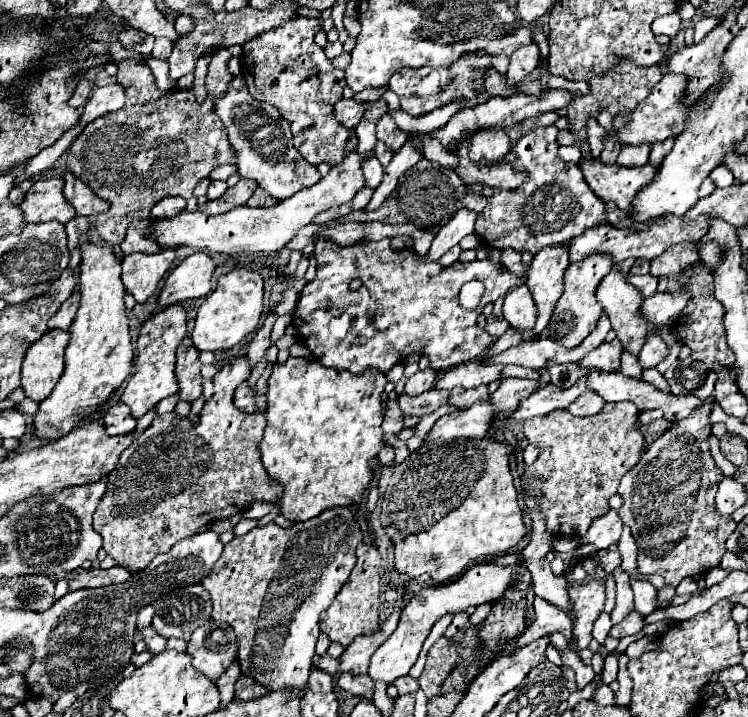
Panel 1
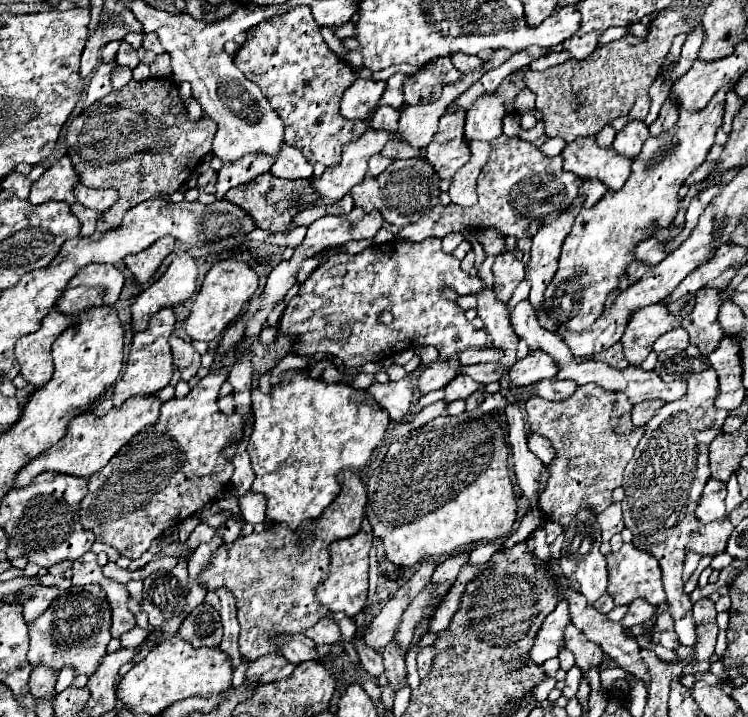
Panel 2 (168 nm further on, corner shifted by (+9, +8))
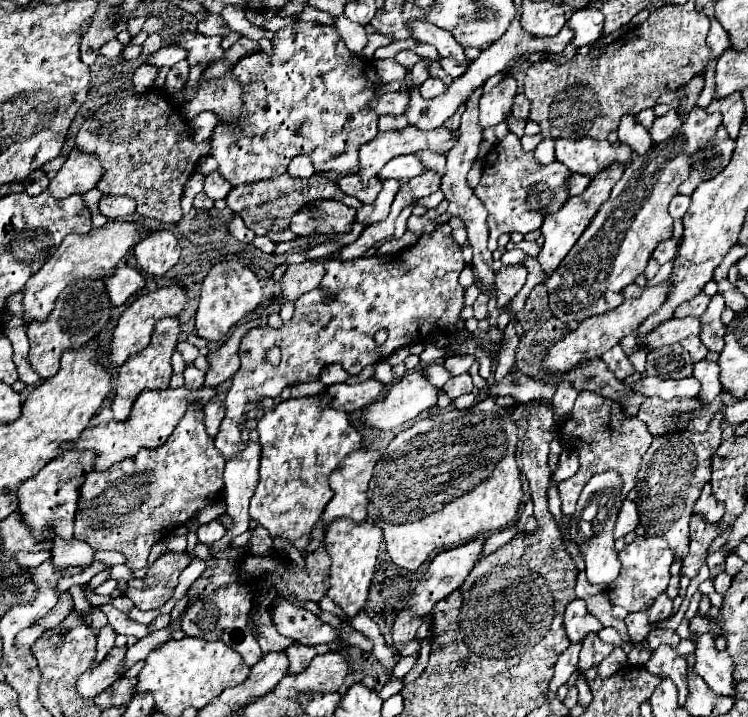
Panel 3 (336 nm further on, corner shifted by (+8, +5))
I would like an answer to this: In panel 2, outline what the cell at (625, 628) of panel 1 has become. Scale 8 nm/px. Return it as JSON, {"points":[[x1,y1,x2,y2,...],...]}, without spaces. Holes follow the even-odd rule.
{"points":[[635,599,631,605,629,605,629,611,627,615,619,621,623,629,629,629,633,625,641,625,643,621,647,621,651,615,655,613,655,607,645,603,645,599]]}

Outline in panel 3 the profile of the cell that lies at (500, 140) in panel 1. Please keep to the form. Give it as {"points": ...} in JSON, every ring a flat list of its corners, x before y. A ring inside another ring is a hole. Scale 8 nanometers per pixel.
{"points":[[506,76,480,100,480,126,490,128,504,122,506,114,512,110,512,100,516,96,518,84,512,76]]}

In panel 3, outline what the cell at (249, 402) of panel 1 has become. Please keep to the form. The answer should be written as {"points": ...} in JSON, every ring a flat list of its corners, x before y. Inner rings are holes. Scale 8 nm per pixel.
{"points":[[210,400,204,408,204,426,206,426,206,432,208,436,216,436,218,434,218,426,224,418,224,406,222,406,222,400]]}

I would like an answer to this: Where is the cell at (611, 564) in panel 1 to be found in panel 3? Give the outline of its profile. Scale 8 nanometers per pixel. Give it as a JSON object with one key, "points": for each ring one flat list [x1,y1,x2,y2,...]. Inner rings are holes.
{"points":[[638,536,632,544,626,544,626,548,620,552,622,570,618,578,608,586,608,594,612,604,622,606,630,612,642,612,648,610,654,600,666,592,668,580,670,580,670,566,674,562,674,554,668,546,668,542,660,536]]}

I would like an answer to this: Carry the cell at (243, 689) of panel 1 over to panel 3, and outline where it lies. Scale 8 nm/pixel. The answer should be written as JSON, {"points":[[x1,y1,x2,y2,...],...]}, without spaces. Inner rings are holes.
{"points":[[294,642,290,648,286,648,286,654,290,658,290,674,300,674,302,670,306,670,310,666,312,658,316,656,316,648]]}

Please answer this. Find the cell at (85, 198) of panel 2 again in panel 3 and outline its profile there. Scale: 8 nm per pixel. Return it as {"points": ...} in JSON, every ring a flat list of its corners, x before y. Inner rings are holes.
{"points":[[104,196,100,200,100,212,110,220,124,218,136,212,136,202,126,196]]}

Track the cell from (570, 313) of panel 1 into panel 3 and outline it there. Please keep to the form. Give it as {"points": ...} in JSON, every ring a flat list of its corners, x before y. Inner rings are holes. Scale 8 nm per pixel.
{"points":[[694,107,676,136,650,148,646,156,636,154,632,158,624,176,614,186,610,200,602,204,580,242,574,244,572,250,578,254,568,252,546,282,550,308,562,322,582,322,616,308,624,300,622,290,644,272,654,246,672,238,668,204,678,194,678,186,688,178,690,156,714,138,721,118,719,113,708,114,705,109]]}

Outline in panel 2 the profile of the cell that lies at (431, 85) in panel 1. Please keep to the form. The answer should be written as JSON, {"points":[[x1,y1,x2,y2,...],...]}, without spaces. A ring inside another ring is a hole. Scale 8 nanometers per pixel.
{"points":[[437,57,423,65,415,75,403,83,405,105,421,105,439,99,445,85,453,85,461,79,461,71,453,67,449,57]]}

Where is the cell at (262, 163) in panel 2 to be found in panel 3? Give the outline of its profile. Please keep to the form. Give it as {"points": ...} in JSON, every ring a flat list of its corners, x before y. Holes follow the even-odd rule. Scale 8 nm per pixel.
{"points":[[294,22,286,28,280,28,278,30,278,36,272,40,274,44,274,56,268,56,264,52,258,52,258,54,252,54,248,58,242,58,242,62,238,62,232,70,232,76,242,84,244,92,242,92,242,102,244,102,244,108,242,108,242,116,240,116,240,128,232,128,232,126,226,126,222,120,218,120,218,126,214,128,212,132,212,138,210,138,210,144,212,144,212,150,210,150,210,156,216,158,216,162,220,164,218,166,218,172,224,174,224,178,230,180,232,186,240,186,240,184,248,184,248,182,258,182,258,180,268,180,268,178,276,178,280,174,284,174,288,170,288,164,290,160,296,156,296,154,306,154,312,158,314,162,314,168,318,172,338,172,338,174,346,174,346,172,356,172,358,170,358,150,362,144,370,142,374,138,374,134,378,134,378,114,370,108,370,102,380,96,380,94,386,94,386,92,398,92,400,90,400,84,398,82,382,82,378,72,376,72,376,66,372,60,364,58,364,56,358,56,358,54,352,54,344,40,338,36,336,28,332,26,322,26,322,24,316,24,316,22]]}

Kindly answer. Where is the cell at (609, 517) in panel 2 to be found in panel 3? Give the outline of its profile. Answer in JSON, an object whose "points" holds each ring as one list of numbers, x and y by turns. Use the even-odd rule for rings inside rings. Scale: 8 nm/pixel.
{"points":[[624,500,622,510,620,510,620,514,618,514,616,528,614,528,614,536,616,536,616,538,624,538,628,532,636,530,638,524,640,524,640,516,638,516,636,502,632,502,632,500]]}

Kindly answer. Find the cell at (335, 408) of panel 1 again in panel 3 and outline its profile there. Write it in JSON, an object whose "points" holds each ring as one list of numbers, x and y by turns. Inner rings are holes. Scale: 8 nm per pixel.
{"points":[[306,396,300,400,286,400,278,404,274,410,268,410,264,418,258,422,262,458,260,458,260,484,250,502,250,518,264,526,272,538,280,536,296,546,300,552,306,550,310,542,310,534,314,524,322,518,326,504,330,502,332,490,328,486,328,476,338,468,338,464,354,450,362,448,362,432,350,424,348,414,338,410,322,408,330,402,330,398]]}

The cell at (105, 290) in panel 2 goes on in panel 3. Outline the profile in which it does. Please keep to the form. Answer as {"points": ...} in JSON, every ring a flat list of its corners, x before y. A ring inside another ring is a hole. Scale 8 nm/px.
{"points":[[122,266,116,270,114,276,106,278,108,296,114,306,122,306,130,296,140,292,144,286,146,286,146,282,144,282,140,270,130,268,130,266]]}

